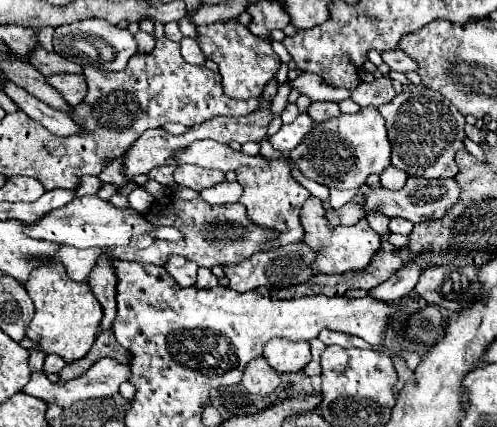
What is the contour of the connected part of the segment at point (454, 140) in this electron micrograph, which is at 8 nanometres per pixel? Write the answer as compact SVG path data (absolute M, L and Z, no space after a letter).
M425 86L405 88L391 102L381 104L379 114L387 122L387 134L393 148L391 164L399 170L407 170L411 176L425 178L453 178L457 174L455 152L463 148L465 118L451 100L445 100L441 92L433 92Z

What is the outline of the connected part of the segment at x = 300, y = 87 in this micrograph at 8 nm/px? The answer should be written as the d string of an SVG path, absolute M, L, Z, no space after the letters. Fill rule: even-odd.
M301 72L295 80L289 80L291 90L297 90L299 94L305 94L311 98L311 102L323 102L323 100L333 100L333 102L341 102L345 98L351 96L349 90L345 88L331 88L327 86L317 74L311 72Z

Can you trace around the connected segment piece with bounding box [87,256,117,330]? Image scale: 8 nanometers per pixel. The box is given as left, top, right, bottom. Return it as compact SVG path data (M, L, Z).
M105 256L99 258L97 266L89 274L87 284L93 290L95 298L99 300L101 308L103 308L101 330L111 330L113 320L117 316L117 312L115 312L115 284L117 284L117 278L113 274L113 266L111 266L109 258L105 258Z

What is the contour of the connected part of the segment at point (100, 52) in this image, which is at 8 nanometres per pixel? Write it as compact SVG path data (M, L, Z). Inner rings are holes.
M99 18L79 20L73 24L59 26L55 28L55 36L53 36L53 52L57 52L59 56L65 56L67 60L73 60L75 64L81 64L81 66L93 66L93 68L111 70L111 72L123 70L127 60L135 54L135 50L137 50L137 44L131 32L121 30Z

